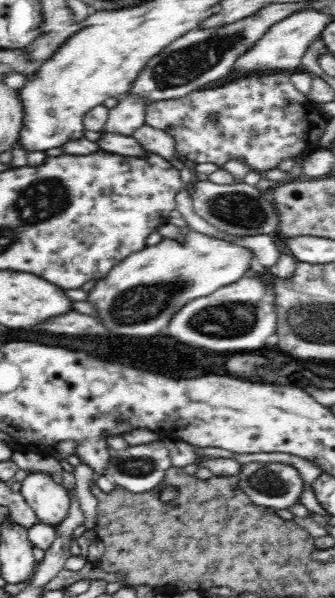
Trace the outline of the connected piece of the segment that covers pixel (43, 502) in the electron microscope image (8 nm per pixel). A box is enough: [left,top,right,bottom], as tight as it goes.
[21,472,70,525]

